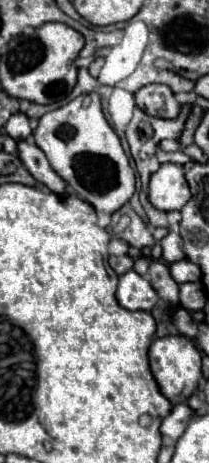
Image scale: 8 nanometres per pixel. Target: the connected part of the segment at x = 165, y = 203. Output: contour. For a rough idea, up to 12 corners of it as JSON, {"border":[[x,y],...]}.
{"border":[[163,163],[151,175],[149,201],[179,211],[191,191],[181,165]]}

